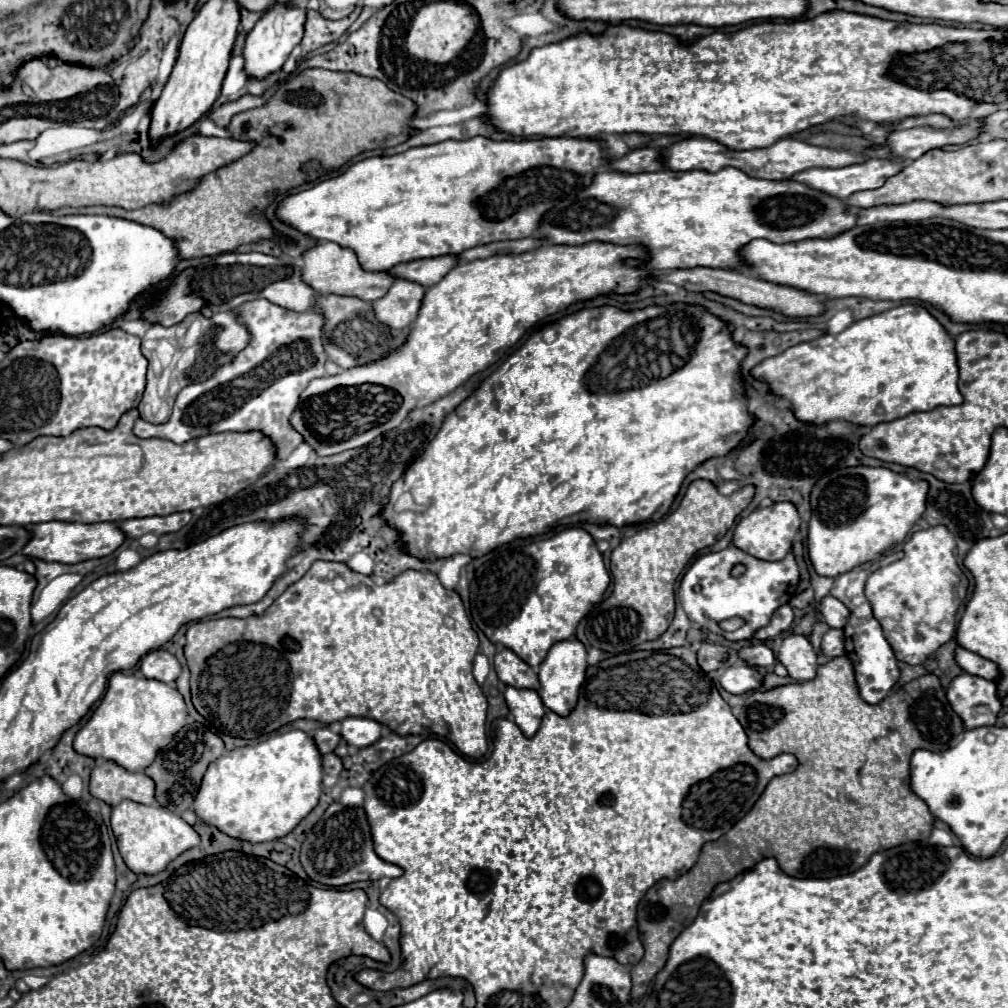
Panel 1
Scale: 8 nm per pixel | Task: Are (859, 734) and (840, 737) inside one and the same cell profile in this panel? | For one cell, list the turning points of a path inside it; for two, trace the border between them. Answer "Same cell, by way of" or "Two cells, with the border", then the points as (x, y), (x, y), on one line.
Same cell, by way of (852, 745), (840, 738)

